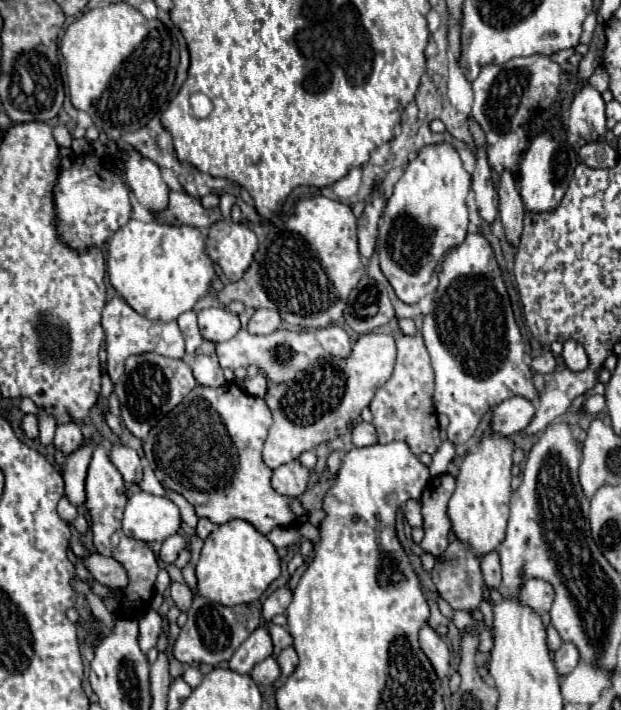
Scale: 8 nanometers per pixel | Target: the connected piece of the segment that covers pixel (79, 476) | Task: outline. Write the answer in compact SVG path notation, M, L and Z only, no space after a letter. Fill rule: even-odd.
M85 439L73 455L67 455L63 479L65 479L65 497L81 507L85 503L85 475L91 461L91 453L95 449L95 441Z

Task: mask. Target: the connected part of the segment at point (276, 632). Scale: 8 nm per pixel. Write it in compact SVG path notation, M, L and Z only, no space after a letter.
M271 623L271 625L269 625L269 635L271 635L273 647L275 647L275 653L273 653L273 655L279 655L281 649L293 645L293 637L291 637L289 631L287 631L285 627L281 627L281 625L273 625L273 623Z

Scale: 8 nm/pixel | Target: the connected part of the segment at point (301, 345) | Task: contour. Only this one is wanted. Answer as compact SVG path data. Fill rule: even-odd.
M327 327L317 329L311 333L297 333L289 329L277 329L271 335L251 335L247 329L241 329L233 339L217 343L215 351L219 357L219 365L225 369L239 369L249 365L259 365L261 371L265 371L269 381L285 383L295 377L297 371L307 369L311 363L315 363L319 357L335 355L335 357L347 357L351 353L353 341L341 327Z

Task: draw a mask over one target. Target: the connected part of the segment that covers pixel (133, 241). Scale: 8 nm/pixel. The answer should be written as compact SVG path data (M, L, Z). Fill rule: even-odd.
M131 219L109 239L109 259L107 259L107 271L111 265L109 281L117 289L117 293L143 317L155 321L173 321L181 313L191 311L197 299L209 291L213 279L217 277L213 271L213 261L205 251L205 239L207 239L205 231L197 227L187 227L187 225L175 227L157 221L141 223Z

